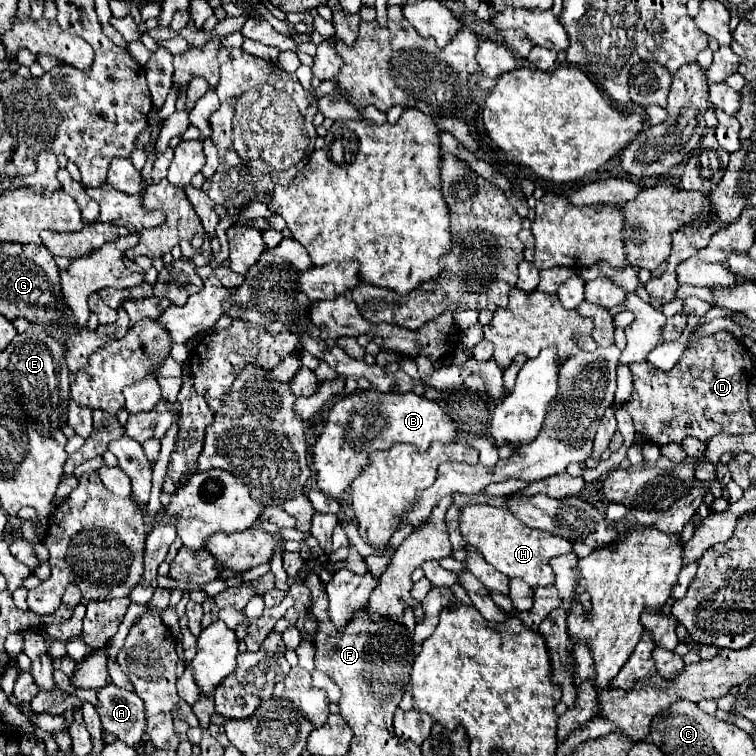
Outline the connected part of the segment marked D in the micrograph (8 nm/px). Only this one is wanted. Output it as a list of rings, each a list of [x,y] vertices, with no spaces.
[[[715,332],[691,342],[669,372],[649,362],[629,364],[629,370],[633,374],[633,394],[623,408],[631,414],[635,430],[651,444],[681,444],[687,436],[705,442],[719,432],[749,434],[755,428],[747,402],[753,360],[729,332]]]

